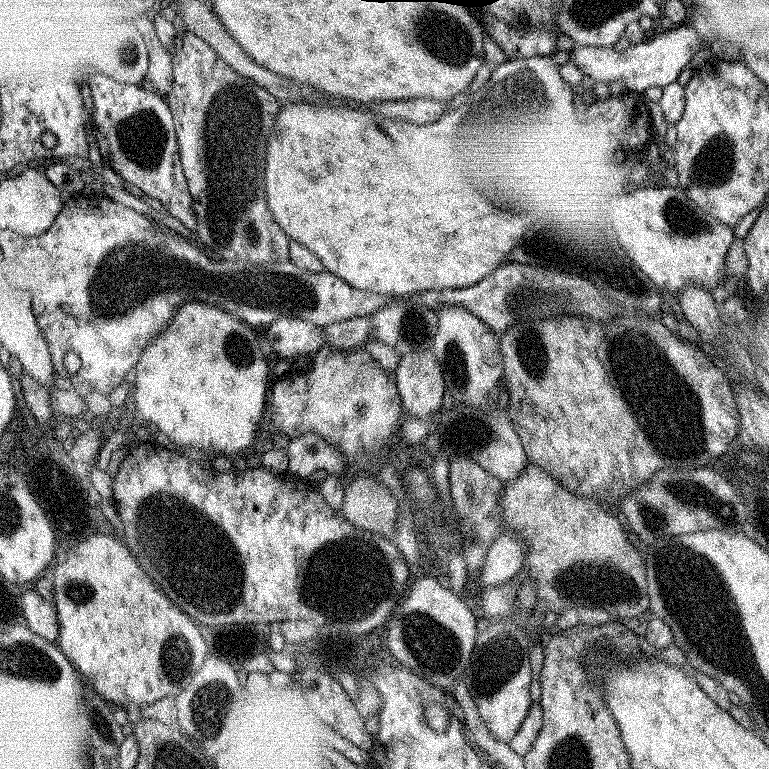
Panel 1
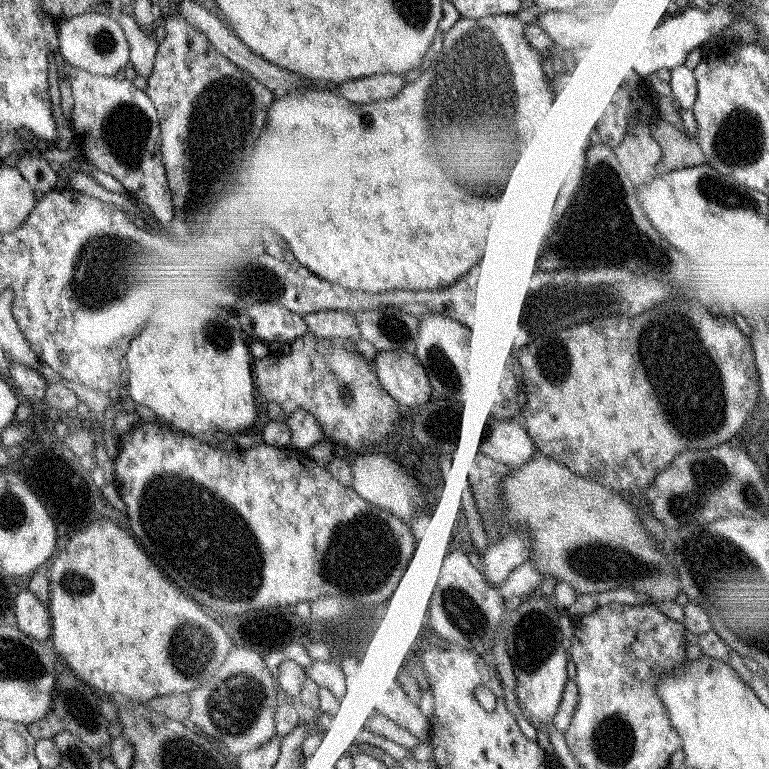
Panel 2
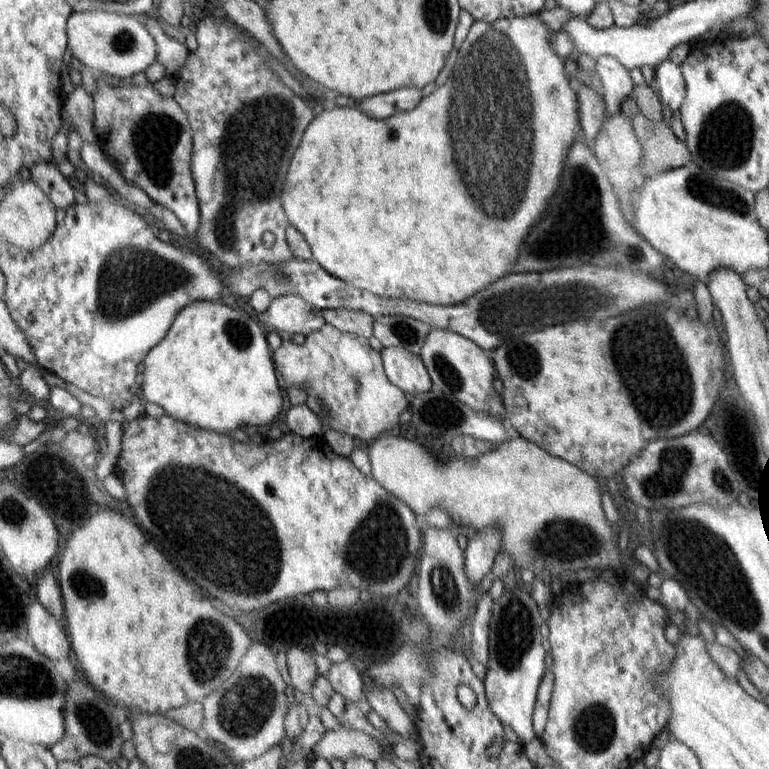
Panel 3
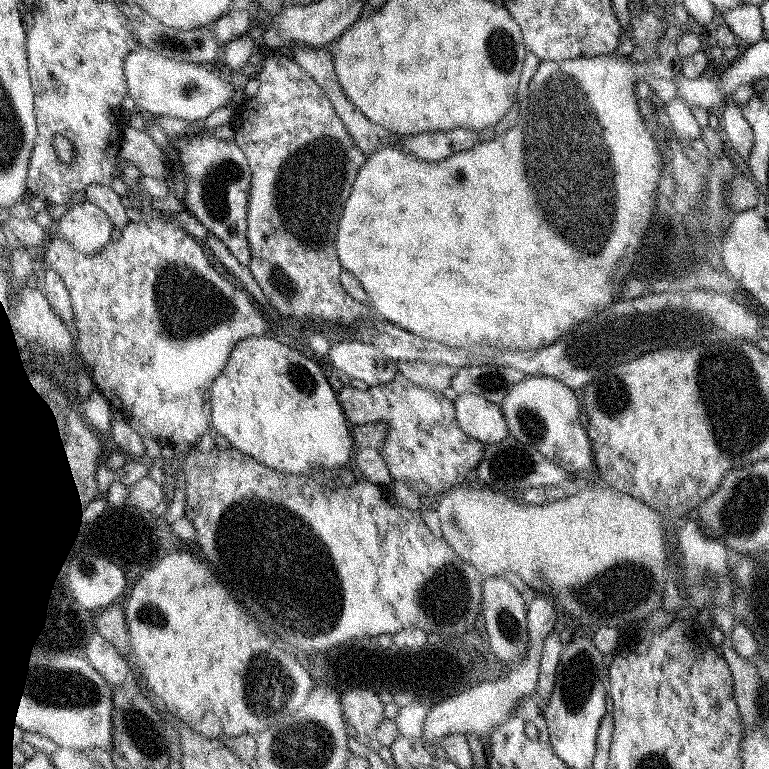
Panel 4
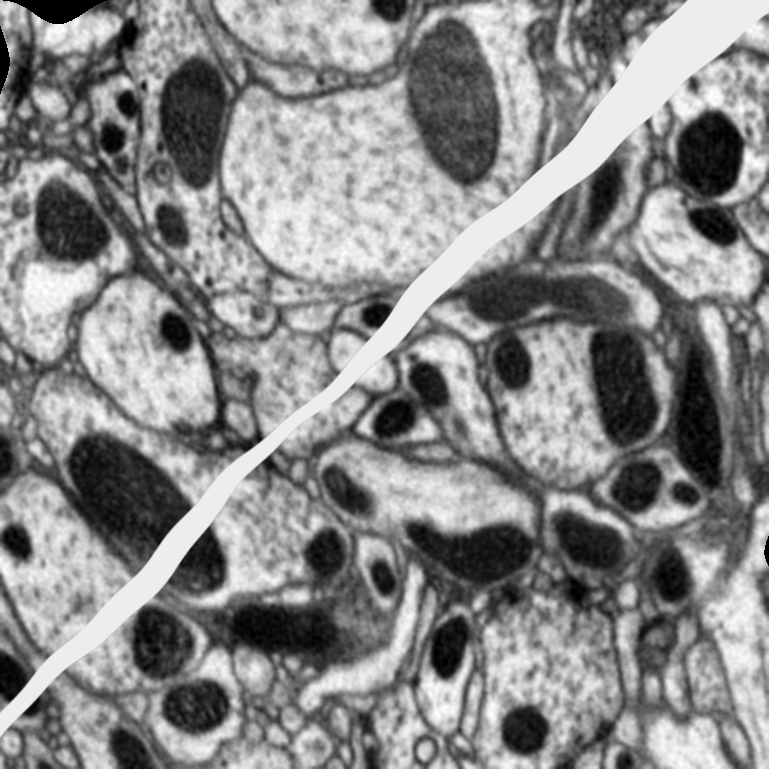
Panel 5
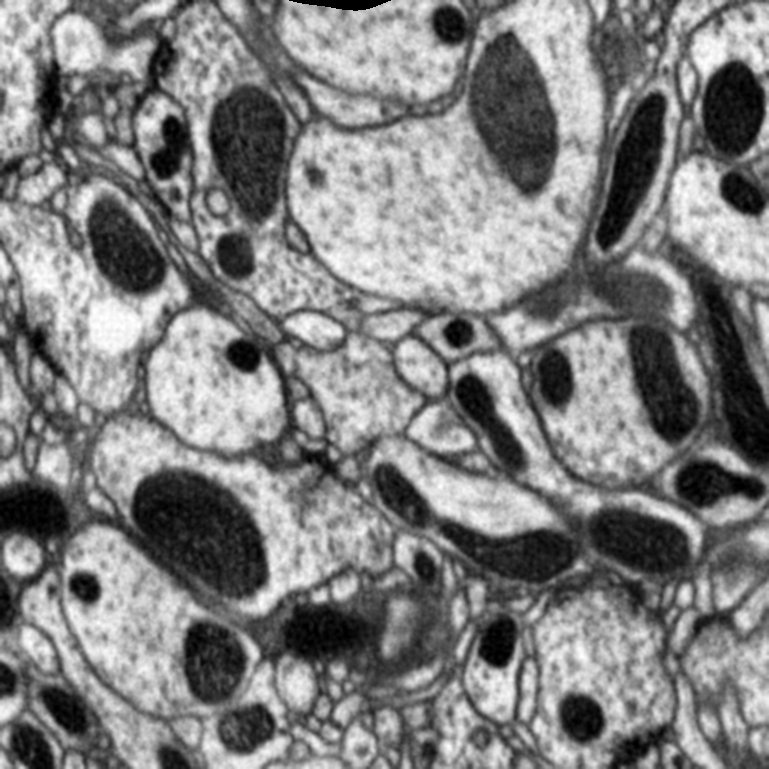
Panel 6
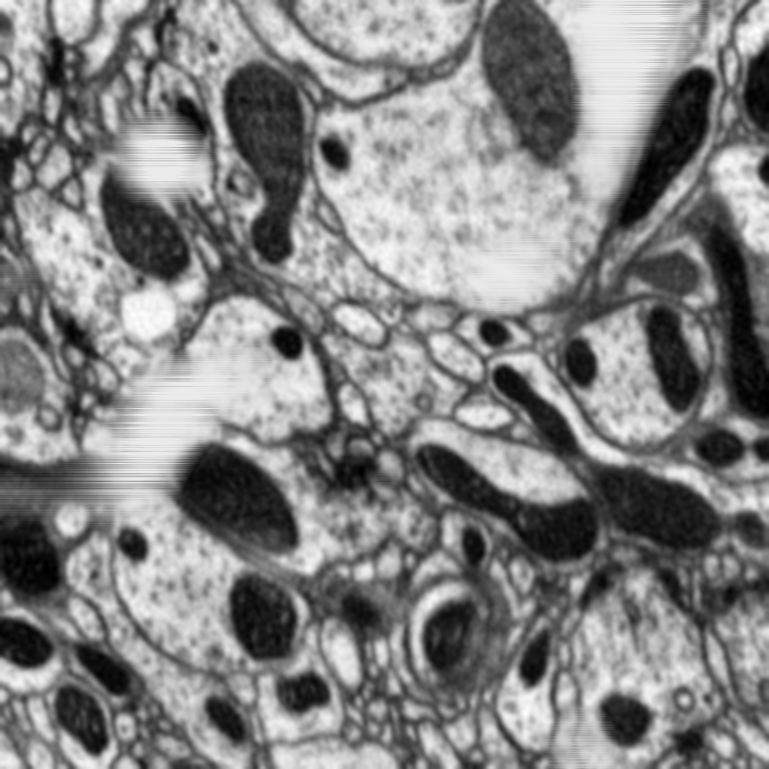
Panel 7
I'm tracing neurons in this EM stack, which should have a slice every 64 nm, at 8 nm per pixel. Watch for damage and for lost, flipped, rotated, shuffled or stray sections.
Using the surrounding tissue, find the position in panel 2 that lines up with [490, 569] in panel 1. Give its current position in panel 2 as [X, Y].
[512, 549]

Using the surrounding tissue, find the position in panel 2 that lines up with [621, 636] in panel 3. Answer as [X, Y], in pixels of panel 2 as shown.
[643, 652]

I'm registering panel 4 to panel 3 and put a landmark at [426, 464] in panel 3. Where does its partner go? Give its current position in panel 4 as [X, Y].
[497, 521]

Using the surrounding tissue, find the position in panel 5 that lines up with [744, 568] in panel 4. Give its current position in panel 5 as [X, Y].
[630, 537]

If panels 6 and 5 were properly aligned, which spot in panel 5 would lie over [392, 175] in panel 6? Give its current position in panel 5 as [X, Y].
[322, 151]

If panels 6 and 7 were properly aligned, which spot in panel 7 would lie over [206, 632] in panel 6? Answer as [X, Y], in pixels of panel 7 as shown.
[251, 591]

